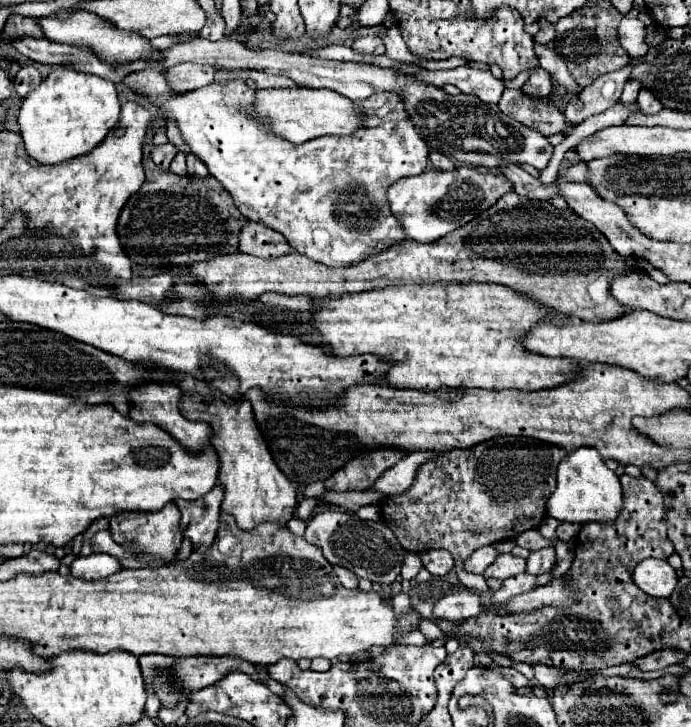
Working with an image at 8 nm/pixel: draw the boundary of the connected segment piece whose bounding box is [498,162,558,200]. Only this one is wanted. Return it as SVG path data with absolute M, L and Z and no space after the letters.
M502 164L498 166L498 170L514 184L514 190L526 198L536 198L536 200L550 200L554 194L558 194L556 184L552 186L544 186L538 178L530 176L526 170L522 170L522 166L518 164Z

